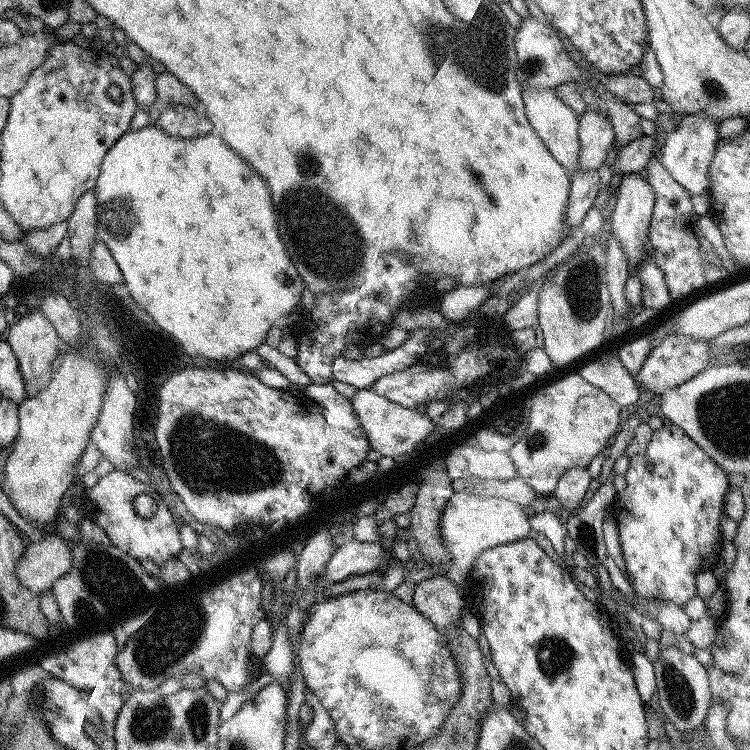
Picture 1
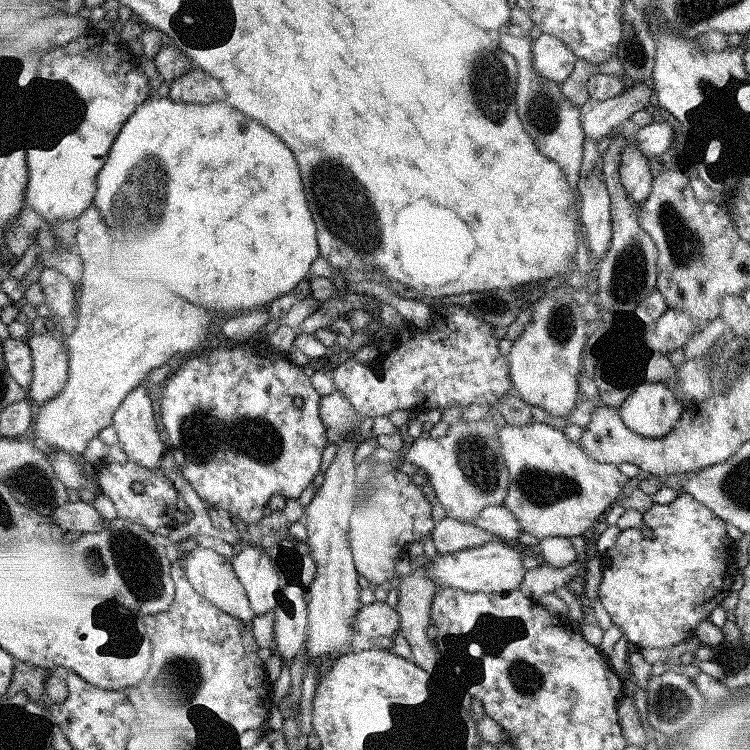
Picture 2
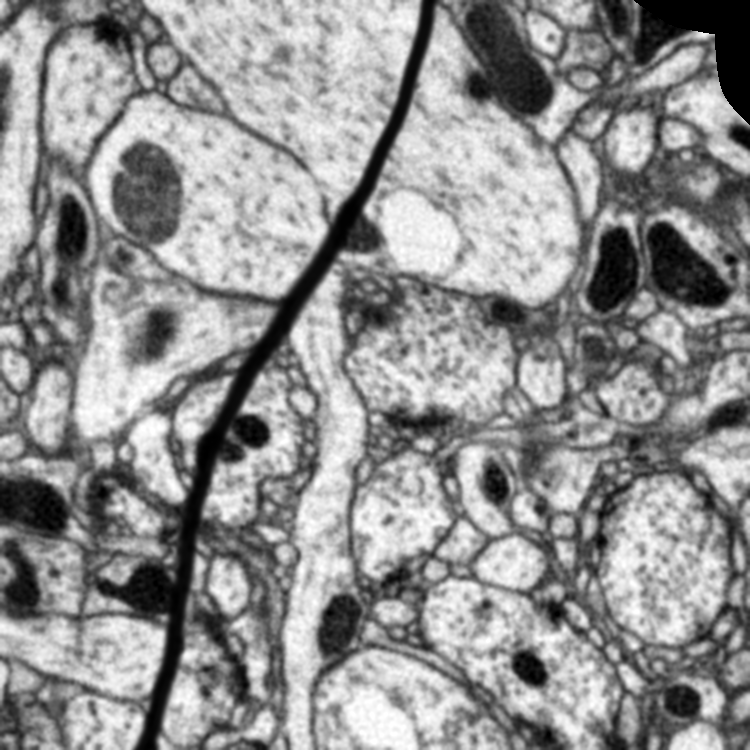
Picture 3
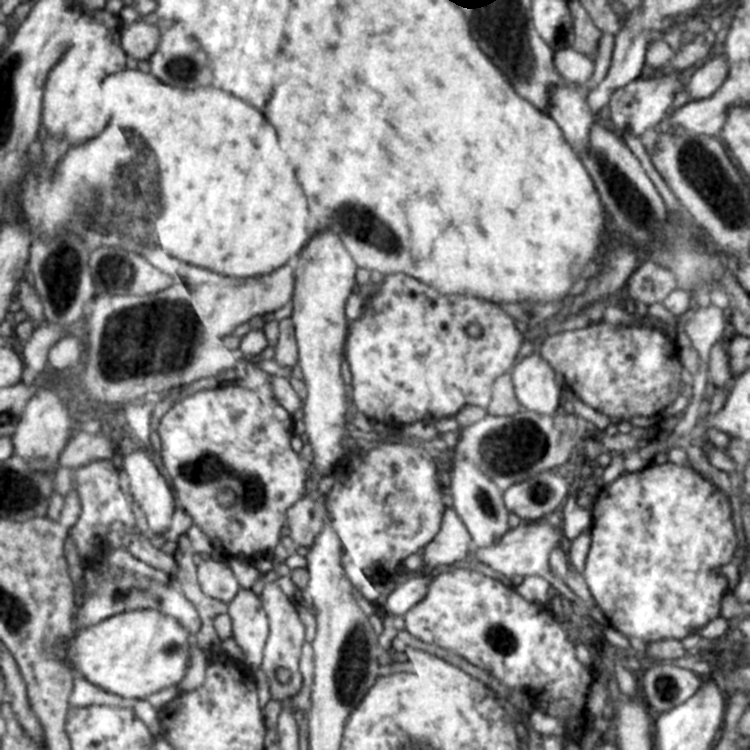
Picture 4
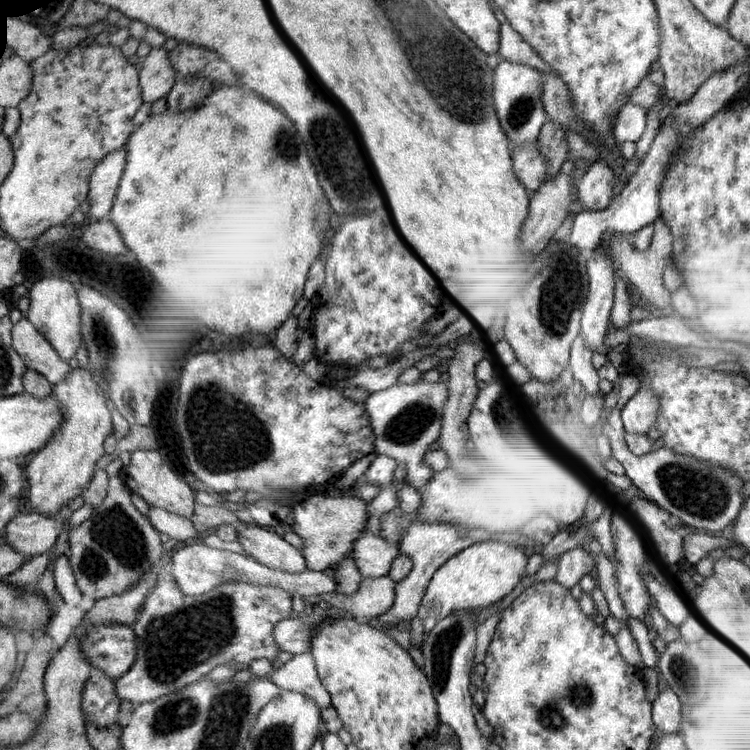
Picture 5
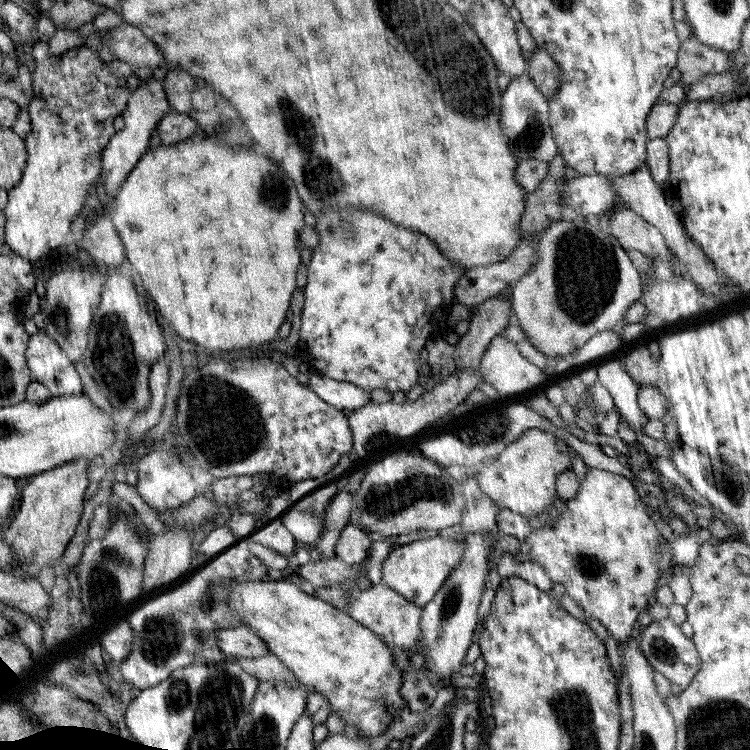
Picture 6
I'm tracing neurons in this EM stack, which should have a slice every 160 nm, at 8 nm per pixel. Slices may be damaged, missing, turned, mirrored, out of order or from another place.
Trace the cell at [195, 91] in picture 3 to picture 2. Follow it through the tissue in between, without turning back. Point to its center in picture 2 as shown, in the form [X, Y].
[197, 87]

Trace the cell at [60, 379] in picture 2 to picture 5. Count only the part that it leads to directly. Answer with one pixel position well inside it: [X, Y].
[55, 312]

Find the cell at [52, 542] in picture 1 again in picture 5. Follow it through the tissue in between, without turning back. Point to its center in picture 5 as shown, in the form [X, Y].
[35, 535]

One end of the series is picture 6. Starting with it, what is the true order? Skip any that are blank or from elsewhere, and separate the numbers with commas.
6, 5, 1, 2, 3, 4

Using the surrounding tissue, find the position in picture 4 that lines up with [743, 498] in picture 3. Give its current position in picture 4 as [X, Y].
[746, 485]

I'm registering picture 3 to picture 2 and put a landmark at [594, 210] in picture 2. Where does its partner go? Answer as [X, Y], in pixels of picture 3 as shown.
[582, 214]

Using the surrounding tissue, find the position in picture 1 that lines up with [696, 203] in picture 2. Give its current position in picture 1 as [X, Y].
[703, 211]

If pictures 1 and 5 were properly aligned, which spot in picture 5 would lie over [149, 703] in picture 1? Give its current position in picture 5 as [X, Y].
[160, 717]

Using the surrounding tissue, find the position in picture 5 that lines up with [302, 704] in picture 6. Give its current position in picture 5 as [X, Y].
[323, 700]

